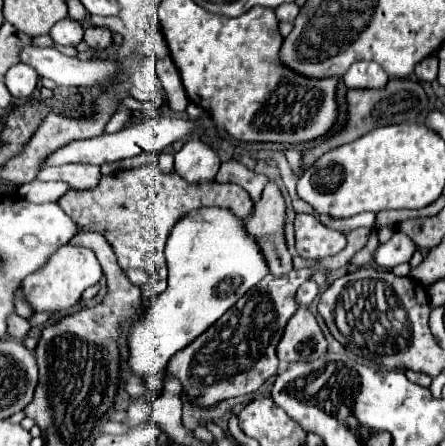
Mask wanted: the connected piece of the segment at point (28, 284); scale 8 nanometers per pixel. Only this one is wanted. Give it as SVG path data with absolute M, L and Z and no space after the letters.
M66 244L66 246L60 246L50 256L50 260L42 266L42 270L30 274L22 282L22 288L34 312L44 312L44 310L60 312L60 310L68 310L70 306L74 306L80 300L82 292L88 286L94 286L100 278L102 278L102 268L100 268L96 254L90 248Z

